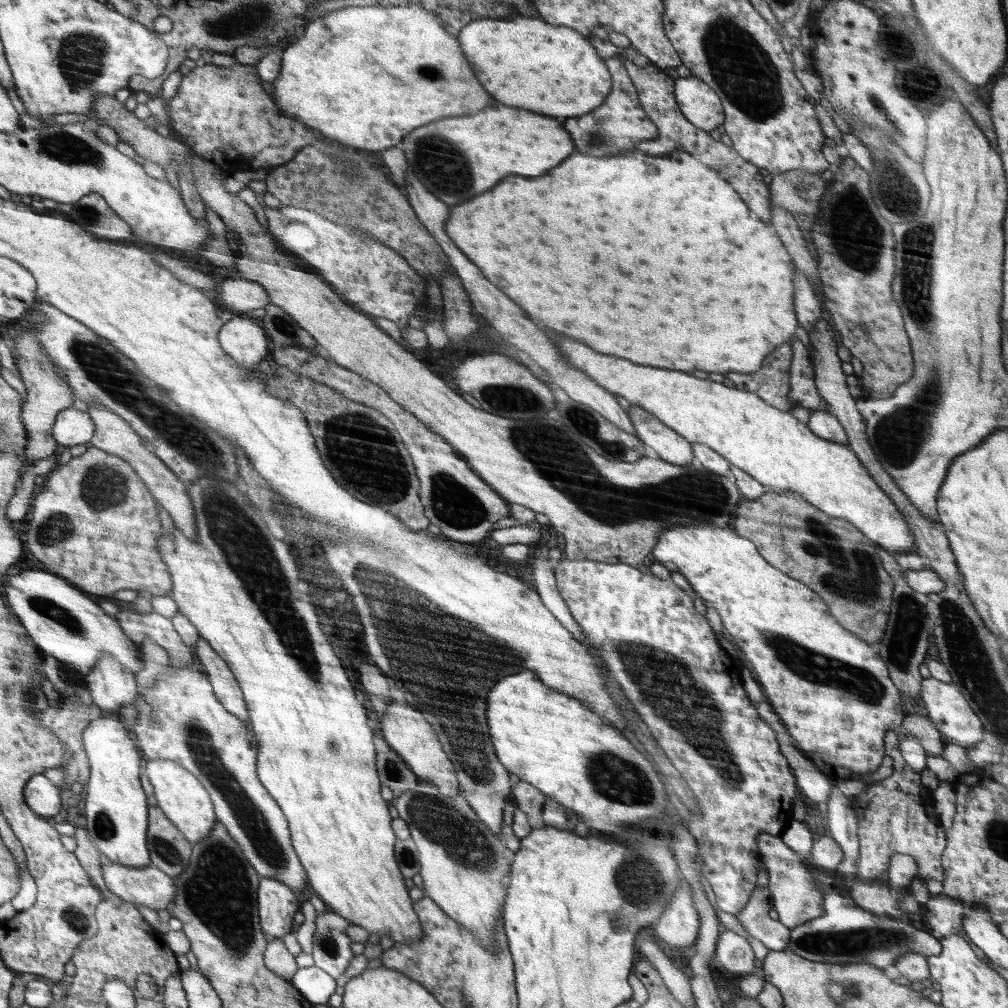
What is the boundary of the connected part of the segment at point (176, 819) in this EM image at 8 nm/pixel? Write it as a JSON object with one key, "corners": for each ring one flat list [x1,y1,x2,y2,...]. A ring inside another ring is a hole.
{"corners":[[147,759,144,767,154,786,159,806,164,813,167,813,174,825,184,832,188,841,196,846,204,839,208,839,216,827,218,817,215,801,207,785,194,772,190,772,183,764,175,760]]}

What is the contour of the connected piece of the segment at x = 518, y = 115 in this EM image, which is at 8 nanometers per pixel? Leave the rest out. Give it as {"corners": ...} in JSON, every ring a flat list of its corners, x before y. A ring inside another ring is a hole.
{"corners":[[498,106,472,116,436,120,436,124,418,128,404,140,404,150,408,170,430,194,454,206,494,188,510,174,546,174,546,170,558,166,574,152,574,144,560,120,520,108]]}

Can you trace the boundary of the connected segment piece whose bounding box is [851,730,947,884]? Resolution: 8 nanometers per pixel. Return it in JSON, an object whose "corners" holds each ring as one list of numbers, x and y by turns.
{"corners":[[896,730,887,732,887,753,893,762,893,773,881,783,873,784,866,793,856,795,852,809,858,822,859,857,855,880,857,884,870,884,871,880,888,872,893,854,907,854,917,862,914,879,927,882,935,879,944,882,943,852,947,848,947,834,940,826,934,806,930,802,932,792,922,786,918,771,913,771,899,751,900,735]]}

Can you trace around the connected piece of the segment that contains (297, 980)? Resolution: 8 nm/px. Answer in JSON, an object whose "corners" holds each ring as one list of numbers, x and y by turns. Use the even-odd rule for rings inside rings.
{"corners":[[316,965,299,968,294,973,293,983,314,1004,328,1004,336,990,336,979]]}

